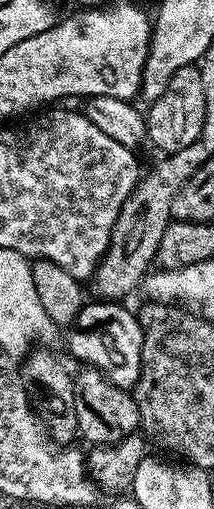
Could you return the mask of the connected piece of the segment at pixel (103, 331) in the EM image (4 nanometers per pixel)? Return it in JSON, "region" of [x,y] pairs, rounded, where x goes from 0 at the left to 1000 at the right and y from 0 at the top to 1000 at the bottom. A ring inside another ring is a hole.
{"region":[[[561,593],[397,595],[388,609],[355,621],[346,642],[318,654],[318,684],[379,717],[453,723],[533,758],[584,766],[617,766],[645,750],[654,719],[664,715],[668,644],[640,629],[640,615]]]}

